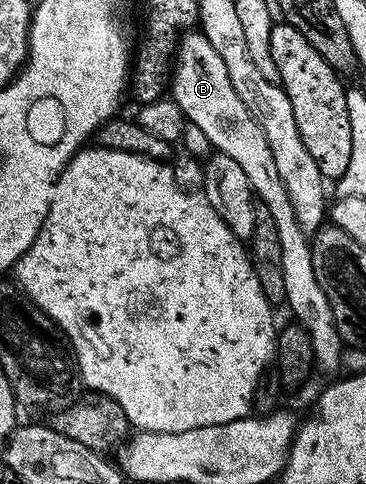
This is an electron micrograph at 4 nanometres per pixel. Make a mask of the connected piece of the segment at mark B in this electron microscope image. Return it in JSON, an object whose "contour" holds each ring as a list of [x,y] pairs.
{"contour":[[[187,32],[180,37],[173,59],[169,94],[181,108],[184,119],[205,132],[218,153],[237,160],[245,176],[249,176],[256,199],[267,207],[269,216],[273,216],[273,224],[277,224],[277,240],[281,240],[281,272],[285,272],[285,306],[291,309],[291,318],[309,334],[315,362],[327,370],[338,371],[345,343],[337,332],[333,308],[329,308],[329,300],[325,300],[325,292],[321,292],[321,284],[317,284],[315,279],[309,235],[297,224],[297,216],[293,216],[293,204],[285,192],[285,186],[281,184],[281,176],[277,176],[277,164],[273,164],[273,152],[269,152],[265,132],[261,132],[241,96],[233,92],[225,63],[202,32]]]}

